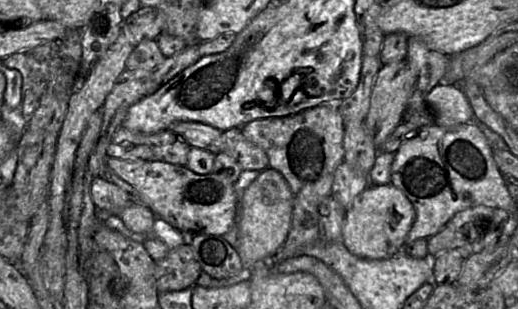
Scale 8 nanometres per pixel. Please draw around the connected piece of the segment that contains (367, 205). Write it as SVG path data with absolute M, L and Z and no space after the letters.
M390 183L366 187L345 215L342 242L351 254L366 259L386 259L400 252L416 219L412 202Z

